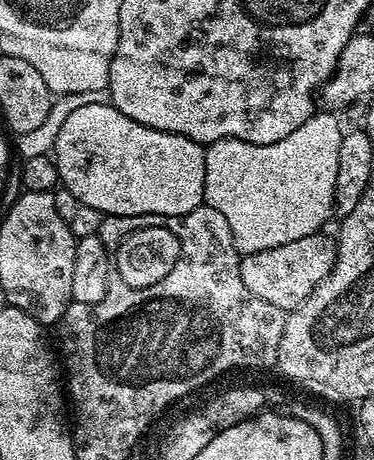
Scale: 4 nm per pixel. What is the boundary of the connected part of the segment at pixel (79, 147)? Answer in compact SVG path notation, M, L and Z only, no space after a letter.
M84 102L79 108L72 110L72 114L68 114L68 118L64 118L64 122L59 126L57 134L52 138L52 155L54 157L54 165L58 168L58 178L61 187L72 190L72 194L76 194L79 204L92 206L92 210L100 210L106 216L149 216L151 218L183 216L192 210L203 207L206 195L204 190L206 148L197 144L194 140L189 140L188 137L181 136L175 132L161 132L155 128L144 126L140 122L128 118L128 114L120 114L120 110L116 110L114 105L109 102L103 102L103 104Z

